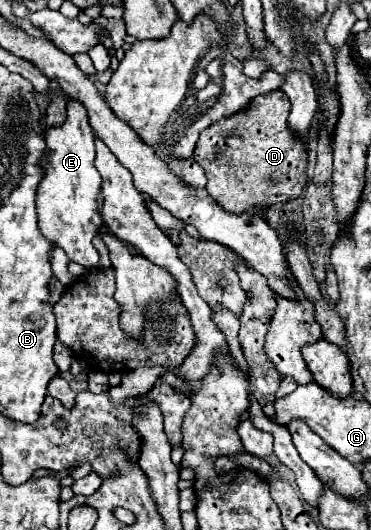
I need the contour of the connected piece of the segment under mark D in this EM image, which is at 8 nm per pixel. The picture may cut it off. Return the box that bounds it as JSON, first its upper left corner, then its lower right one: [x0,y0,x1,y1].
[194,89,308,213]

